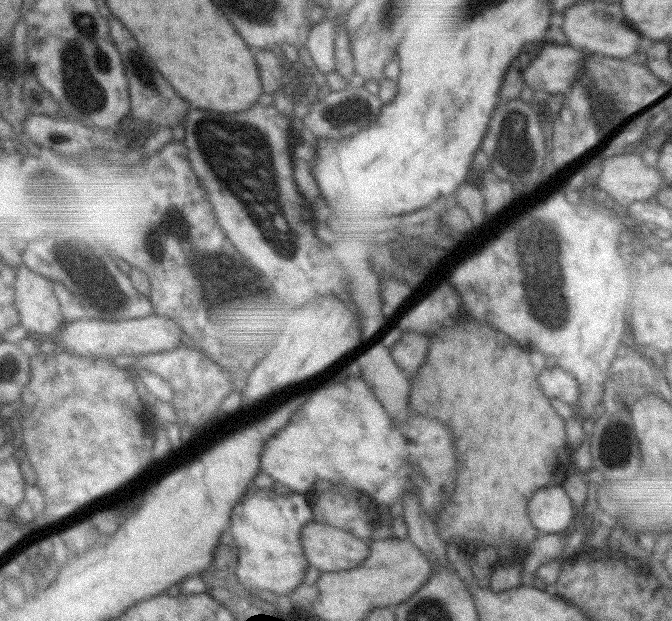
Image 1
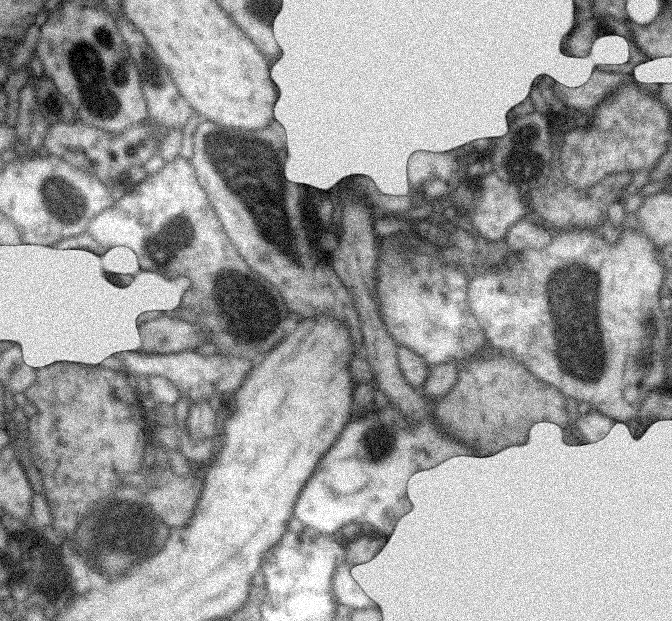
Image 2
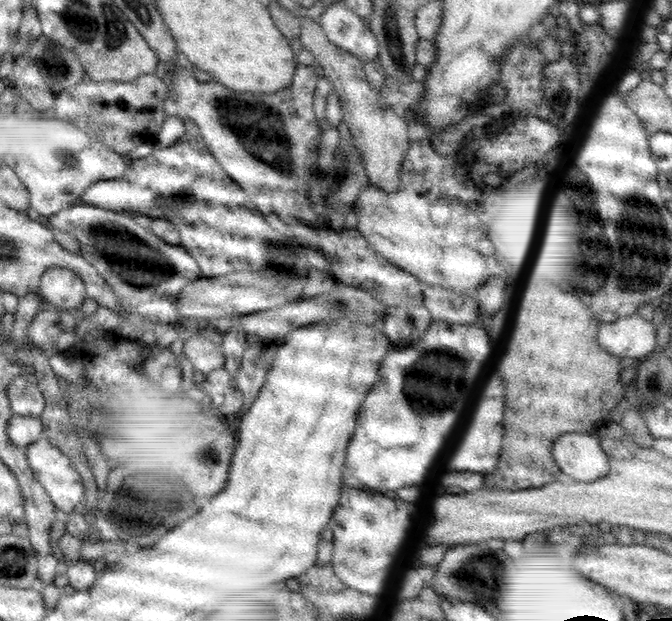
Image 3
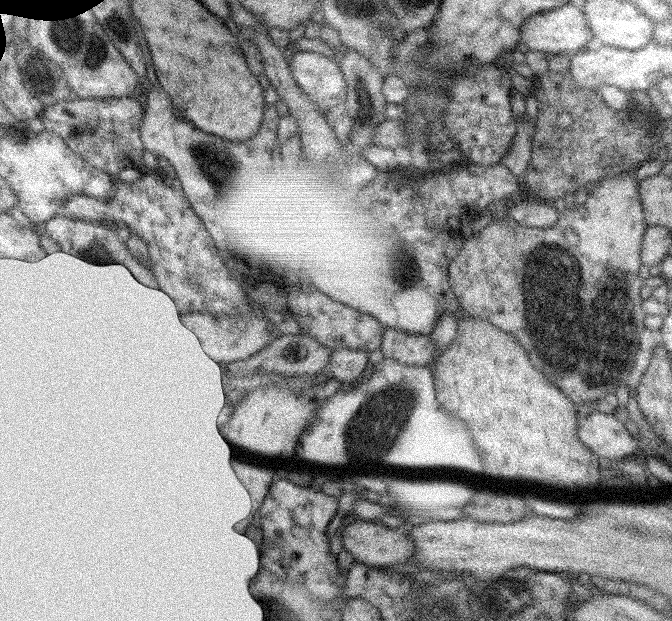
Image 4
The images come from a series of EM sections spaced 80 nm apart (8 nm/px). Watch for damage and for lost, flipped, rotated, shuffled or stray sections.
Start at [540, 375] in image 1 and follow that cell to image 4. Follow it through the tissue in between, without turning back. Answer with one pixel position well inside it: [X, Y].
[603, 436]

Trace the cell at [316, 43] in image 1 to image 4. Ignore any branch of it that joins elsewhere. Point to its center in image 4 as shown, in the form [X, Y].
[318, 76]

